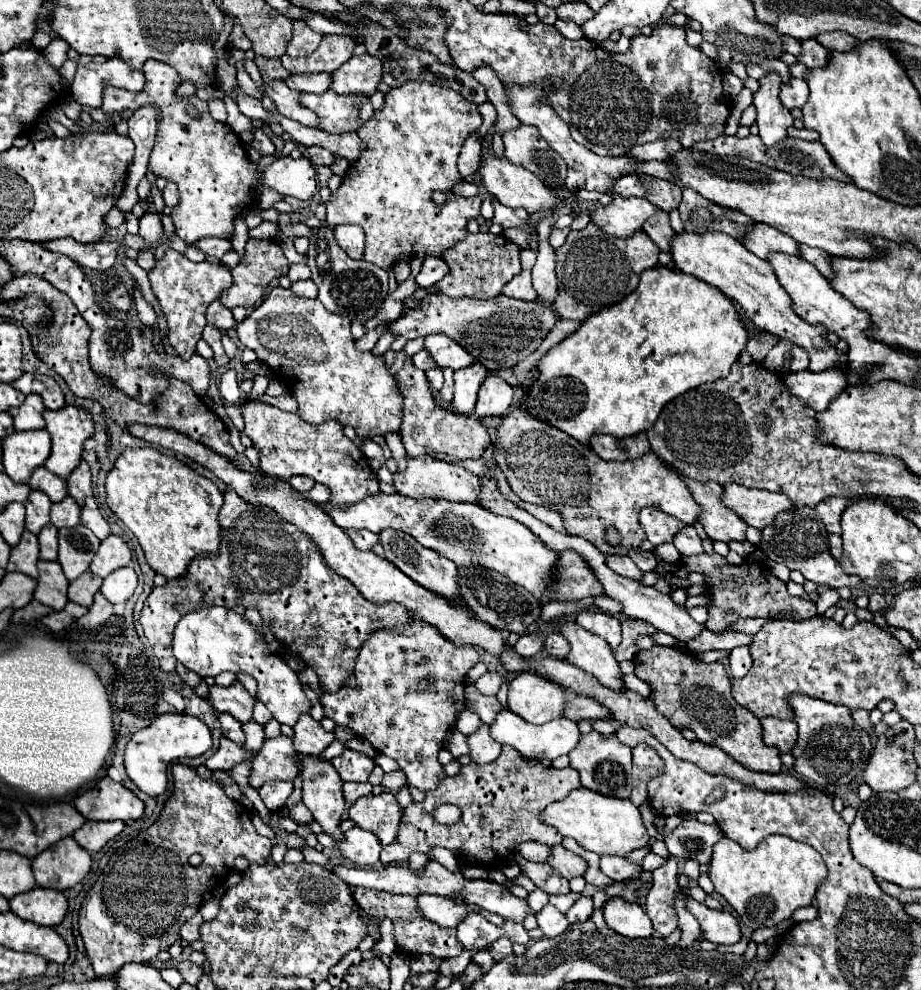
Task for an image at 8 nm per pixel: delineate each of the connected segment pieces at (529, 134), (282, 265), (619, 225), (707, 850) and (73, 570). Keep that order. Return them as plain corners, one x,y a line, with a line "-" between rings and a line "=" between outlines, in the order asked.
521,125
519,129
505,133
503,143
505,157
537,175
545,187
553,191
565,187
565,161
549,147
549,143
545,143
545,139
541,139
537,127
=
249,239
245,246
244,257
235,269
231,269
233,287
229,287
221,293
221,303
229,309
233,309
237,305
243,305
245,309
253,309
253,307
257,307
255,303
259,303
263,299
269,283
281,275
287,275
287,271
289,271
289,261
283,255
283,249
277,241
273,241
273,239
=
611,195
611,197
613,199
609,205
593,207
589,211
589,217
597,227
601,227
605,233
613,237
633,235
657,209
645,199
621,197
621,195
=
697,819
683,821
675,831
663,837
671,857
689,857
699,863
709,863
713,845
723,837
717,825
705,825
=
83,525
59,529
59,563
69,581
77,579
89,569
99,543
101,541

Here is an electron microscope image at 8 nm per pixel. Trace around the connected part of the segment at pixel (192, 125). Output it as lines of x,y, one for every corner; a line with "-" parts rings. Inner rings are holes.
149,59
143,65
145,73
145,89
141,93
129,93
125,89
105,85
101,109
113,117
115,113
123,117
125,111
135,113
139,107
153,105
159,109
159,125
157,137
149,159
149,171
157,177
173,181
179,189
179,205
173,207
173,223
177,235
193,245
205,237
233,237
233,219
259,199
261,187
271,187
281,195
291,195
301,201
307,201
315,195
315,169
307,157
281,157
273,161
263,173
257,173
257,165
247,159
243,145
235,131
211,119
207,103
199,97
177,97
177,87
181,85
181,77
173,67
161,61
-
195,105
201,113
201,119
193,119
187,115
185,107

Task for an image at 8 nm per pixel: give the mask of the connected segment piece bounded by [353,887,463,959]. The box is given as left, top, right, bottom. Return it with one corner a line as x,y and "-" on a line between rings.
355,887
353,899
377,927
381,925
383,919
393,921
393,935
395,935
397,951
407,957
417,957
417,955
427,953
427,955
433,955
439,959
449,959
449,957
461,955
461,951
463,951
455,929
441,929
441,927
437,927
437,923
429,923
429,919
425,919
425,915
421,915
421,909
417,907
417,897
393,895
393,893
385,893
385,891

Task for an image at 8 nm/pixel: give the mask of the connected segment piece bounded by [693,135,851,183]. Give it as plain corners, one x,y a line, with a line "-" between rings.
721,135
717,139
711,139
711,141
705,141
705,143
697,143
693,149
715,153
715,155
737,155
737,157
745,157
749,161
763,163
763,165
775,167
779,171
785,171
789,175
803,175
803,177
811,177
811,179
837,179
837,181
843,181
843,183
851,183
851,179
843,171
837,169
837,165
833,163
831,155
825,151
825,147
819,141
801,141
801,139
785,137
781,143
775,143
773,147
765,147
761,143
759,135
749,135
745,139

